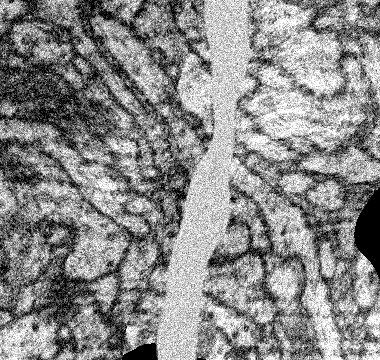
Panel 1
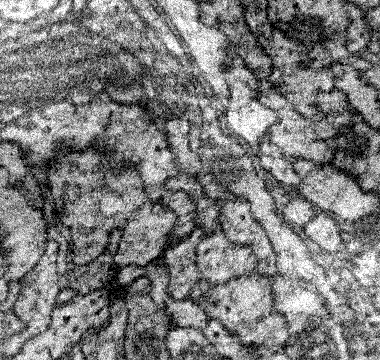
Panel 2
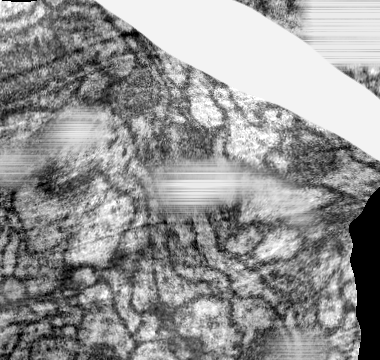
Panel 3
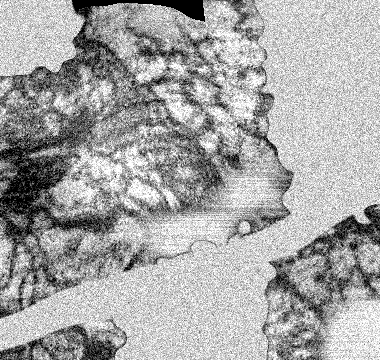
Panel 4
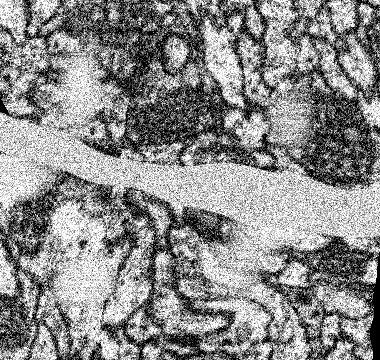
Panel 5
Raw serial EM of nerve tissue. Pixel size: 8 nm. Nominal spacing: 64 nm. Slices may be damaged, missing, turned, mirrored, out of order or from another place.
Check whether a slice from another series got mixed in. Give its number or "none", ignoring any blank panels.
none

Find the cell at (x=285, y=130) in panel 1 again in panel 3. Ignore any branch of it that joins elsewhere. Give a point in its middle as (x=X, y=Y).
(x=247, y=141)

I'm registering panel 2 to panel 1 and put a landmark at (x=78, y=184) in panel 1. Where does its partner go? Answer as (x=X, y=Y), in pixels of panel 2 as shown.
(x=142, y=172)

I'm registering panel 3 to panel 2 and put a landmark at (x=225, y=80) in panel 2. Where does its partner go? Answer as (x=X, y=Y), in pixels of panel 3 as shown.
(x=188, y=83)

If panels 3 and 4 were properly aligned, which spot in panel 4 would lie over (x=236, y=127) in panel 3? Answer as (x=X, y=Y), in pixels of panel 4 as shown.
(x=230, y=133)

